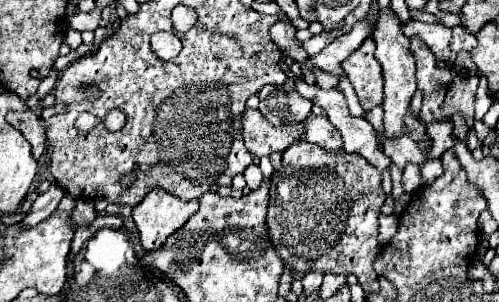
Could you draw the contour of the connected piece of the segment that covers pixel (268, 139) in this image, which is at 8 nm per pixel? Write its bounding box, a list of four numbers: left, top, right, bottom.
[242,109,302,157]

